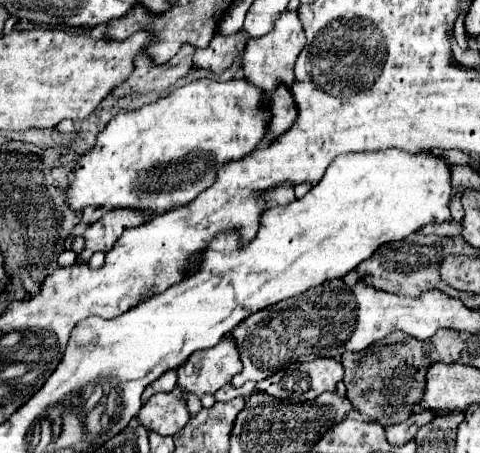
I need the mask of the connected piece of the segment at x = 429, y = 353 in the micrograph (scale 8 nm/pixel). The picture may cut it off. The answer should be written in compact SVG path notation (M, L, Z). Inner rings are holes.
M440 329L430 339L418 341L402 331L384 337L358 353L344 353L344 383L348 387L348 399L356 413L366 421L376 421L382 427L404 423L414 415L414 407L420 405L426 389L426 371L434 363L446 363L460 359L464 341L454 329Z

